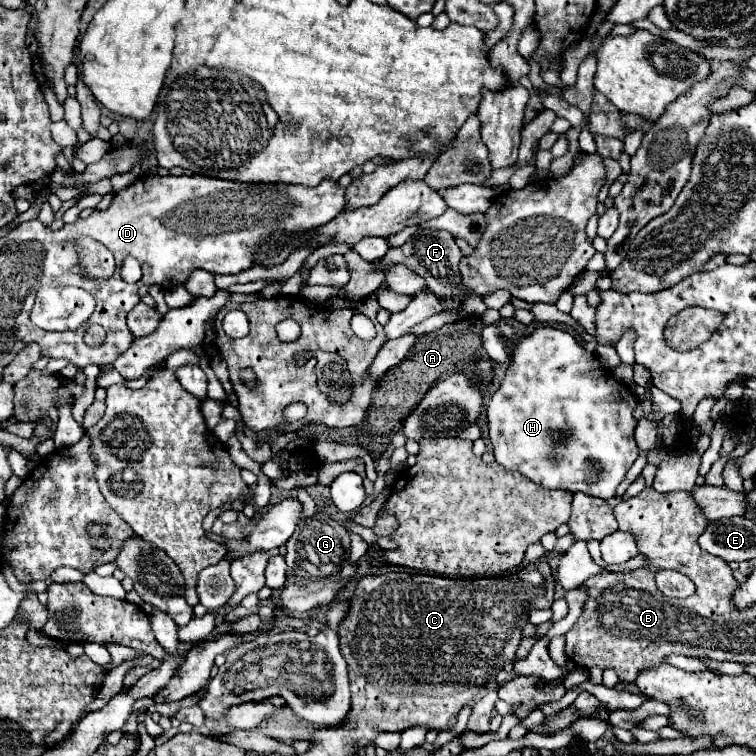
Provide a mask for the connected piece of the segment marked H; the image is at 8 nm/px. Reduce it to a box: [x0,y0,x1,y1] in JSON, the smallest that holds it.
[488,329,640,499]

